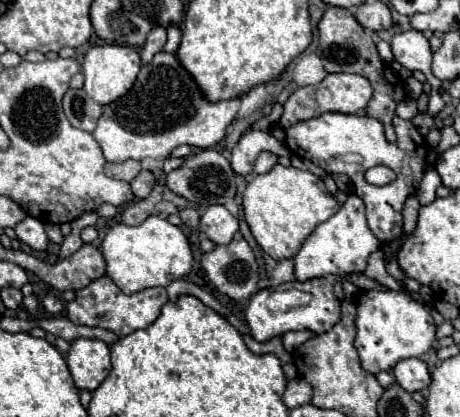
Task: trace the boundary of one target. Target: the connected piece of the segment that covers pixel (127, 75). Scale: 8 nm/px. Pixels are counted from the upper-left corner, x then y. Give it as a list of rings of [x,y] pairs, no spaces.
[[[94,45],[88,49],[82,61],[82,73],[86,77],[84,91],[96,103],[108,105],[132,89],[140,67],[142,67],[140,53],[130,45]]]

